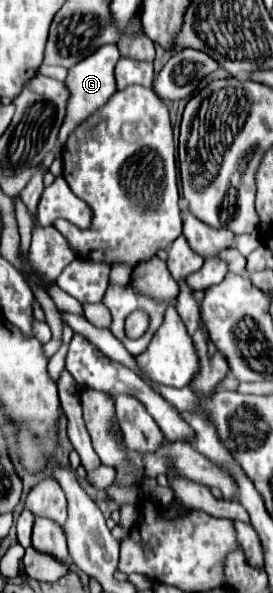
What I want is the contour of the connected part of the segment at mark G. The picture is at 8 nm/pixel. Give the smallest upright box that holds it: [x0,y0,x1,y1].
[59,45,121,145]

